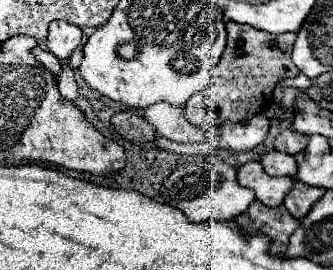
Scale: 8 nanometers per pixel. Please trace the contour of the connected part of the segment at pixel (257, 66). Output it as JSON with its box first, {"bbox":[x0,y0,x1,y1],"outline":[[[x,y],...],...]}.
{"bbox":[186,22,298,126],"outline":[[[236,22],[226,24],[228,30],[228,44],[226,50],[212,70],[212,82],[206,88],[206,98],[194,98],[192,114],[186,114],[186,118],[192,124],[204,126],[204,122],[210,122],[212,126],[222,126],[222,122],[242,122],[250,114],[262,112],[270,106],[272,92],[284,78],[294,78],[298,74],[298,68],[292,62],[292,48],[296,34],[266,34],[262,30],[254,30],[252,26],[240,26]]]}

